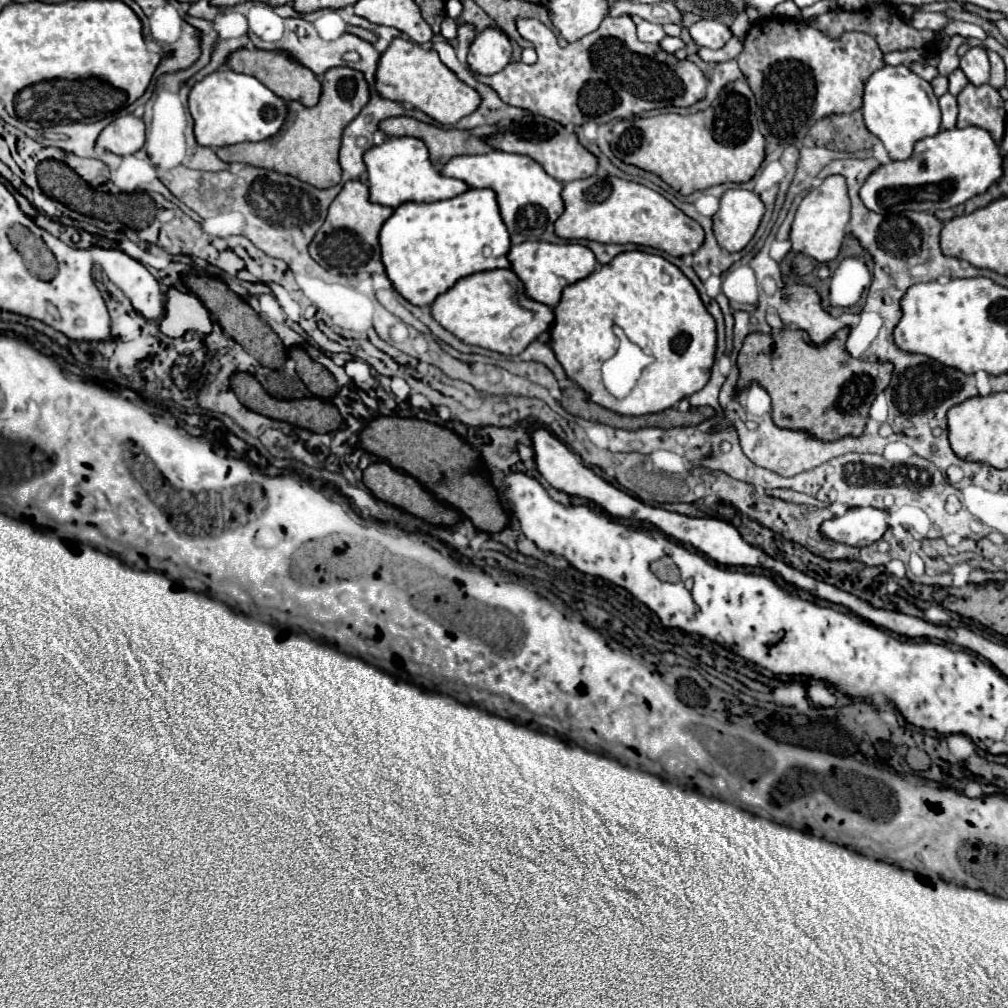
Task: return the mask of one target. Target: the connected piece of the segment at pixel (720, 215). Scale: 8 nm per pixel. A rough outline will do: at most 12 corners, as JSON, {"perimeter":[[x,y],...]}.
{"perimeter":[[730,188],[714,214],[714,236],[740,252],[766,212],[756,192]]}

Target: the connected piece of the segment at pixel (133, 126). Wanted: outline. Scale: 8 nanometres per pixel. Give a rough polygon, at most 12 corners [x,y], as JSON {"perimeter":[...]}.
{"perimeter":[[134,114],[112,120],[98,146],[128,156],[144,146],[144,122]]}

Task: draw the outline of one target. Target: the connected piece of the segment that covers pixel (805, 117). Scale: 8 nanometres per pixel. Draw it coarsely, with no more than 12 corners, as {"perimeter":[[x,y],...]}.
{"perimeter":[[764,18],[736,58],[762,132],[862,108],[870,34]]}

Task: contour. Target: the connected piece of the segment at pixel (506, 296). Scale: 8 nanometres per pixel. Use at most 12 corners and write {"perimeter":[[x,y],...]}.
{"perimeter":[[514,270],[460,278],[432,316],[466,344],[520,354],[554,310]]}

